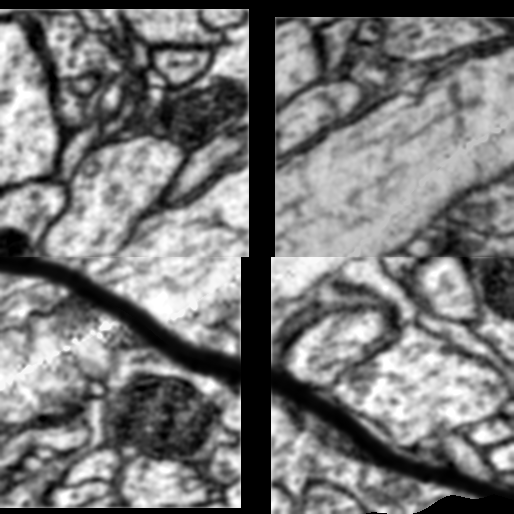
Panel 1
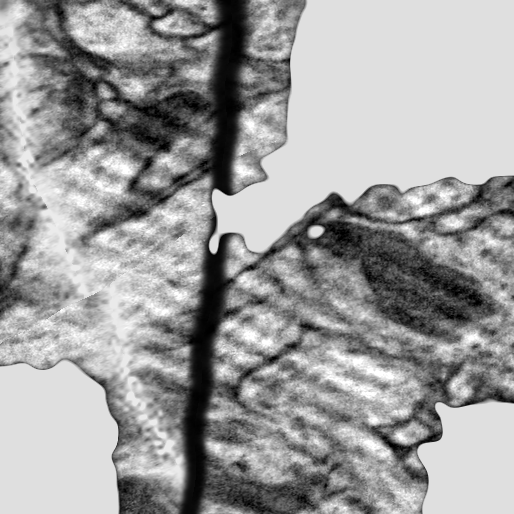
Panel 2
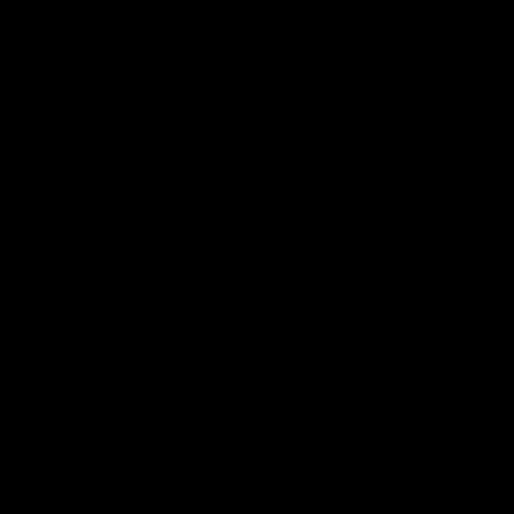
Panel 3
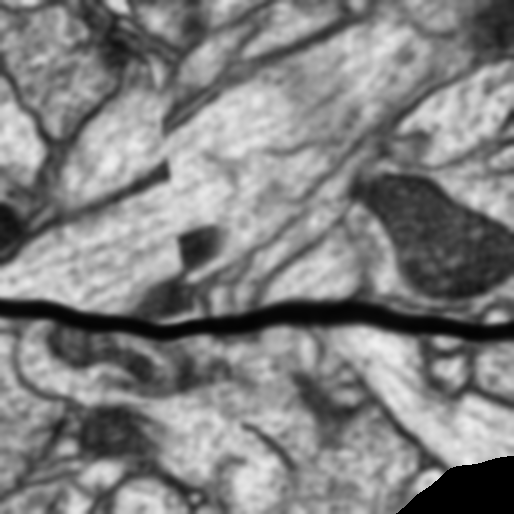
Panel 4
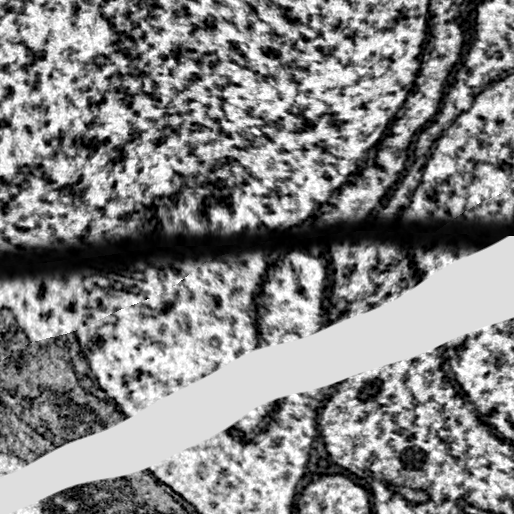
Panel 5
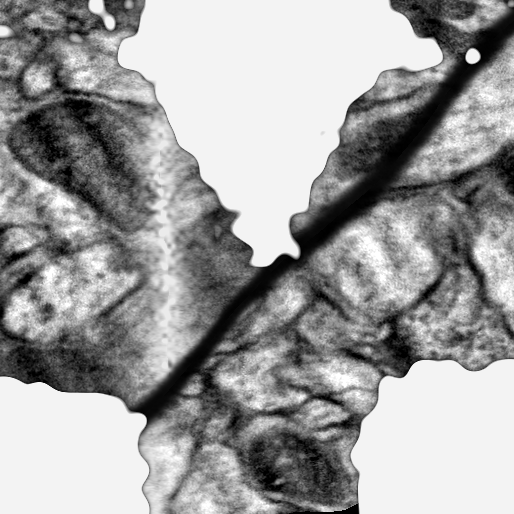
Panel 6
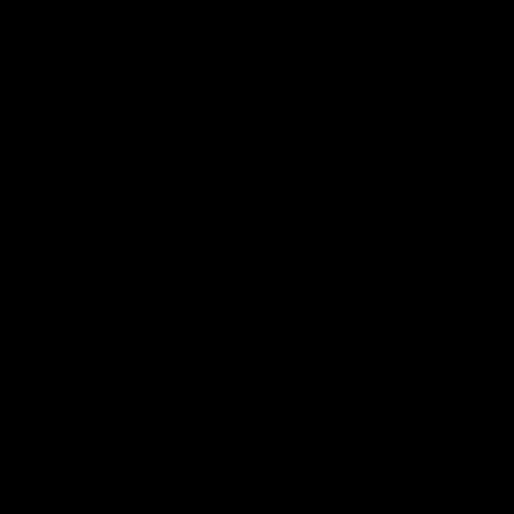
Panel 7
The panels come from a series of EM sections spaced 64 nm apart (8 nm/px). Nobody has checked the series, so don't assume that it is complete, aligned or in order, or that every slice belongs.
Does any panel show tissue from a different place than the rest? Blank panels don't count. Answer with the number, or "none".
5

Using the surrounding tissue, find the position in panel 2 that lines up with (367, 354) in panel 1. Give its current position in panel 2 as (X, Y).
(266, 360)

